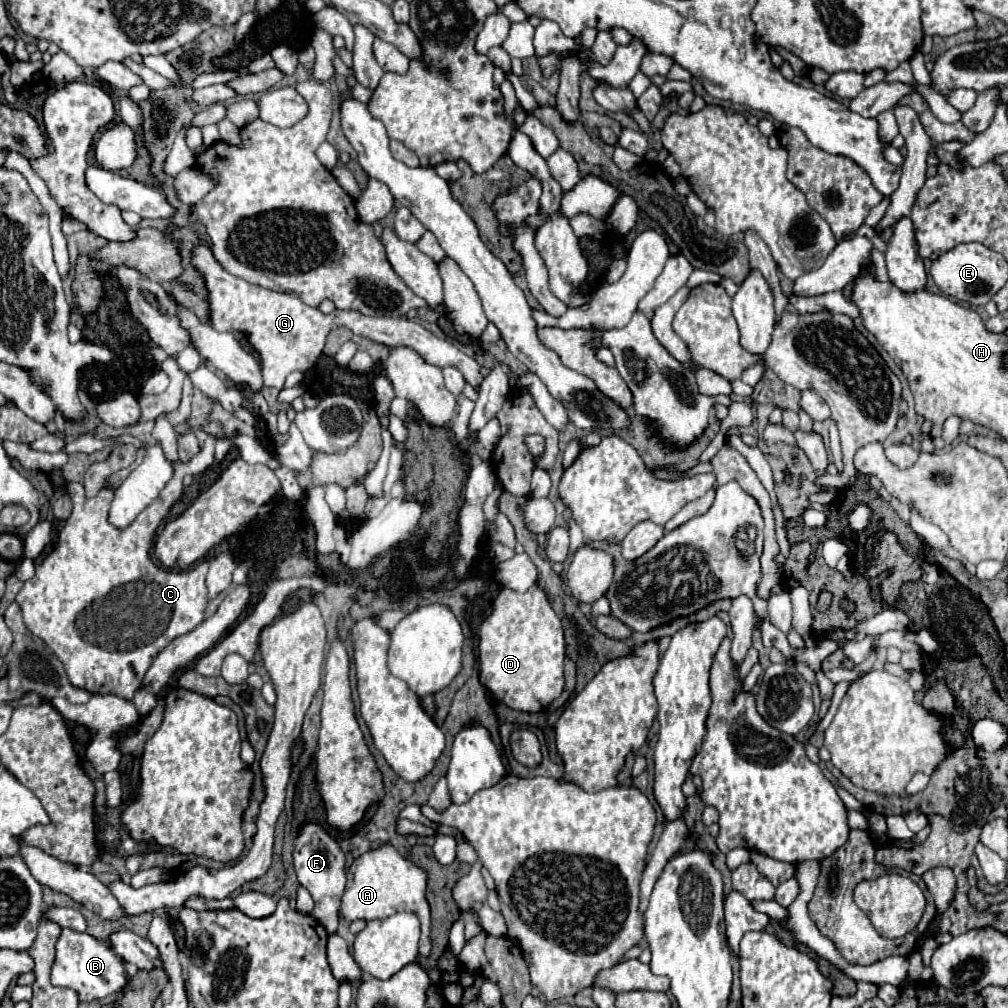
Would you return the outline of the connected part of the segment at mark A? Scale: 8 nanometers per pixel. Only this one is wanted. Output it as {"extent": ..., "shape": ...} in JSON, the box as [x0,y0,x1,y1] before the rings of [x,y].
{"extent":[340,843,432,957],"shape":[[[382,843],[376,849],[370,849],[356,857],[348,869],[348,883],[342,895],[340,913],[344,919],[386,919],[396,911],[412,911],[418,915],[422,923],[420,937],[420,955],[430,957],[432,941],[430,941],[430,907],[426,901],[426,871],[402,857],[394,845]]]}

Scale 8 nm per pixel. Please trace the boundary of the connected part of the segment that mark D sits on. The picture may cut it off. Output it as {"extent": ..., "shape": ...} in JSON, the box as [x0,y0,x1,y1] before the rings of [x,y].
{"extent":[480,585,564,713],"shape":[[[538,585],[524,593],[504,587],[494,599],[492,613],[480,625],[480,683],[510,709],[540,713],[564,689],[564,657],[564,627],[546,591]]]}

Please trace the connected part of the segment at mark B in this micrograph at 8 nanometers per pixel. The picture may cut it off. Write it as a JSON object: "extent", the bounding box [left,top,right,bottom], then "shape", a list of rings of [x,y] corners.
{"extent":[50,929,128,1001],"shape":[[[62,929],[60,937],[56,941],[56,959],[52,965],[50,981],[56,987],[74,989],[78,993],[80,1001],[104,999],[112,993],[122,991],[128,983],[124,963],[114,953],[114,949],[96,937],[92,937],[88,933],[78,933],[74,929]]]}

